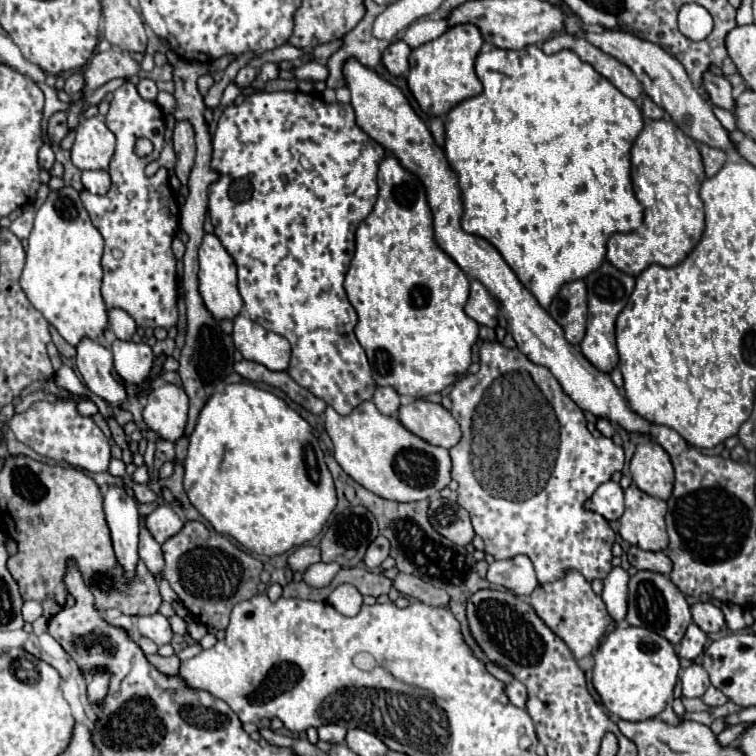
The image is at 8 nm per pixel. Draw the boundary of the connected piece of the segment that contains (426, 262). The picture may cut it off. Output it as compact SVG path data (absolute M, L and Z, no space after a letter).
M386 157L379 165L378 170L378 201L372 209L372 213L358 225L356 229L356 253L354 253L354 259L350 263L350 269L346 273L346 281L344 281L344 289L348 293L348 299L352 303L352 307L356 309L358 313L358 325L356 325L356 337L360 341L366 355L368 355L368 361L372 365L372 377L378 385L390 385L398 395L408 395L408 397L426 397L430 393L440 393L444 387L452 385L472 363L472 345L477 343L479 339L479 325L470 319L466 313L464 313L464 305L469 298L470 292L470 280L464 271L450 259L450 255L446 255L436 239L434 239L434 229L432 229L432 211L428 207L428 199L426 199L426 191L424 191L424 185L422 181L406 171L400 161L396 157Z

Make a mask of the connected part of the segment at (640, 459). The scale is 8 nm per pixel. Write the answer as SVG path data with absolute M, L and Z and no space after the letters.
M640 441L630 461L634 485L652 497L668 499L674 487L674 469L670 455L654 441Z

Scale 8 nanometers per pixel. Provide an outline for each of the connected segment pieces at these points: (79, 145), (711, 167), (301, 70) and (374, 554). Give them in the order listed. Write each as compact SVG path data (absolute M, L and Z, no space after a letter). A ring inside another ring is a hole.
M100 117L80 119L76 139L72 145L72 163L86 169L108 169L114 155L114 135Z
M704 143L698 145L700 149L700 155L702 155L702 161L704 161L704 169L706 169L706 177L712 177L720 171L720 167L724 165L724 151L722 149L714 149L714 147L708 147Z
M308 61L300 67L294 67L294 75L298 81L306 79L306 81L324 81L328 77L328 69L324 65L320 65L318 61Z
M378 535L368 547L364 563L368 565L368 569L376 569L382 565L384 559L388 559L388 555L390 555L390 541L384 535Z

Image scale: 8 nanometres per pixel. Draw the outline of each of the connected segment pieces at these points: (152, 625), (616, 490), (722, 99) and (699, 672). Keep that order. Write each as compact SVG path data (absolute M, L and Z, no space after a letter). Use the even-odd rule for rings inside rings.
M154 613L154 615L146 615L146 617L138 617L138 633L142 637L152 639L156 645L166 645L172 639L172 629L170 623L164 615Z
M606 481L594 491L586 507L600 513L608 521L620 519L624 513L624 491L616 481Z
M706 71L706 75L704 75L704 89L706 89L706 93L710 95L710 101L716 107L734 111L736 101L734 101L734 95L732 95L732 85L724 77L718 77L712 71Z
M692 663L688 669L682 671L680 683L682 683L684 697L702 697L706 693L706 689L710 687L710 677L702 665Z

